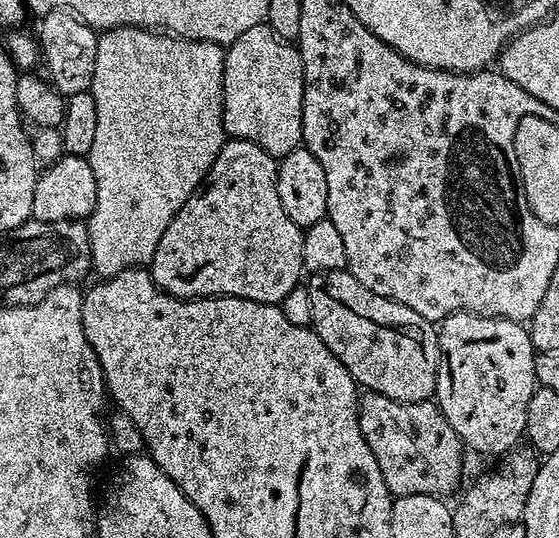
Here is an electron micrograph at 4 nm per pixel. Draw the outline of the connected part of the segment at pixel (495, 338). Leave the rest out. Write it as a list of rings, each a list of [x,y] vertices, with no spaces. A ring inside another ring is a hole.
[[[454,311],[448,319],[442,320],[437,327],[439,333],[439,368],[437,369],[437,385],[435,386],[434,402],[438,403],[445,421],[453,425],[453,429],[459,435],[464,448],[480,451],[483,455],[497,455],[503,457],[512,450],[518,439],[524,438],[527,429],[527,414],[529,413],[529,397],[533,397],[537,386],[535,381],[535,346],[531,343],[531,332],[523,323],[514,323],[508,319],[494,319],[484,315],[474,315],[468,311]]]

